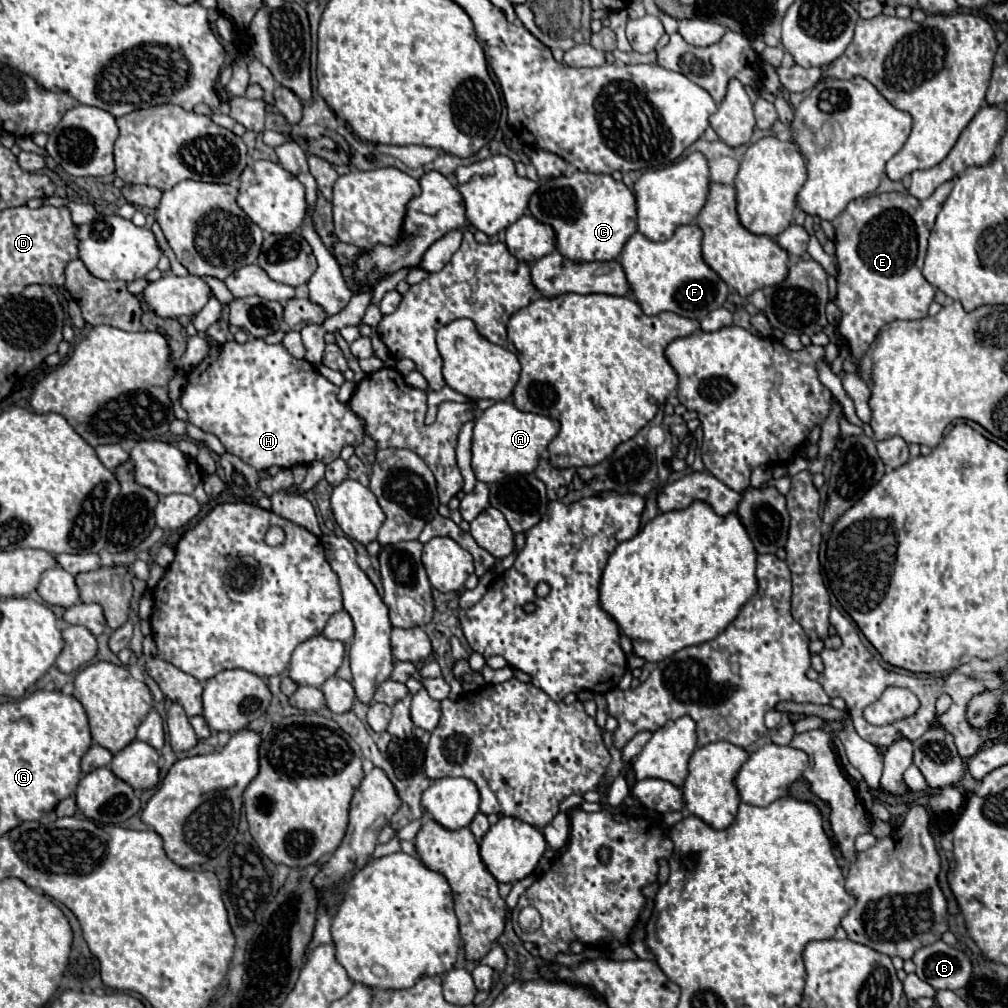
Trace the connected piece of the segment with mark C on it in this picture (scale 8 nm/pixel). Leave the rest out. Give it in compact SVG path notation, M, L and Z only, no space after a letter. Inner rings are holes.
M574 172L572 178L546 180L528 202L528 212L542 224L554 228L554 244L572 262L616 260L626 240L636 232L634 194L612 176Z

